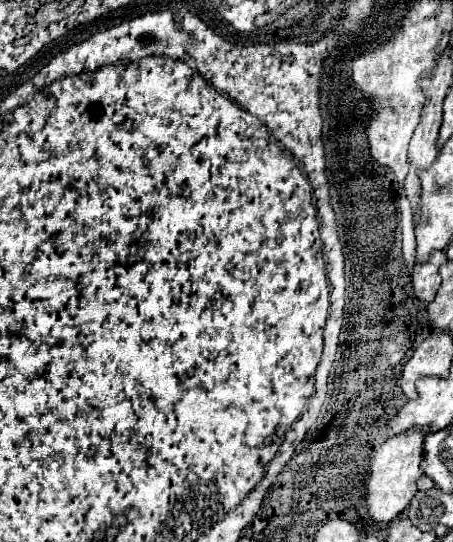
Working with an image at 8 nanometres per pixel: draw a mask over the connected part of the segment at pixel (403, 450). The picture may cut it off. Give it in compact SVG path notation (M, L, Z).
M424 430L402 432L390 440L386 440L374 454L374 462L370 466L370 476L366 480L366 510L374 522L390 522L396 518L416 494L416 480L422 476L420 460L422 460L422 444Z

